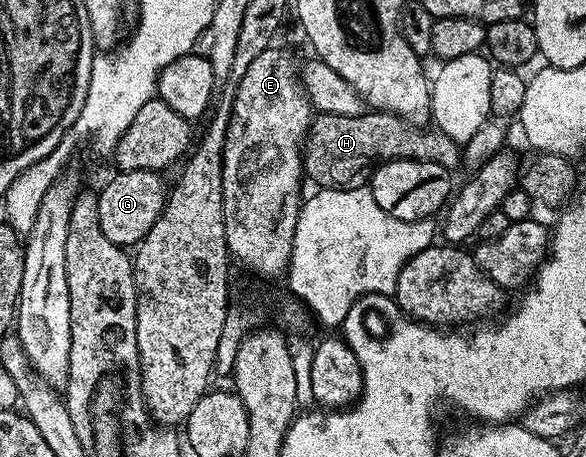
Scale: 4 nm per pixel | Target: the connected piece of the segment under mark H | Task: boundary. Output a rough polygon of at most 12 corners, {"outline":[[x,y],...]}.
{"outline":[[397,114],[315,115],[305,177],[359,185],[365,169],[422,159],[452,172],[462,146]]}

